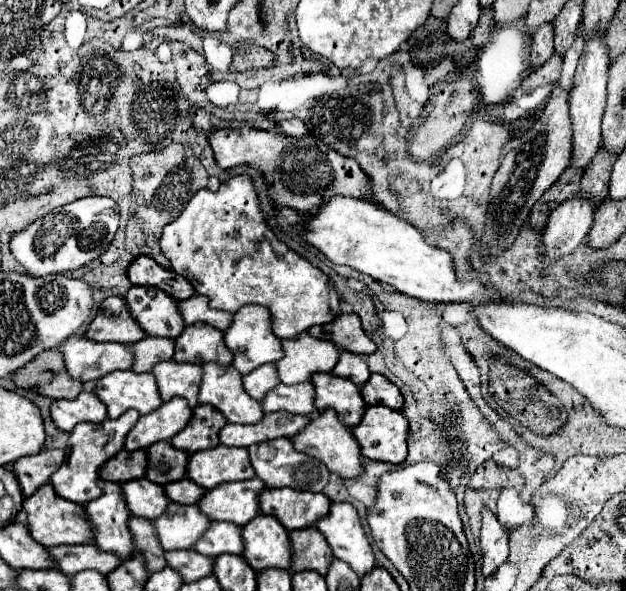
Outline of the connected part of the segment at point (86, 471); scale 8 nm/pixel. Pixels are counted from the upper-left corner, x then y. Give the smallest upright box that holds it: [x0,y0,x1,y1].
[51,410,139,504]

